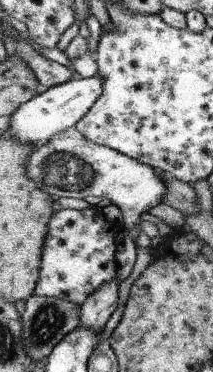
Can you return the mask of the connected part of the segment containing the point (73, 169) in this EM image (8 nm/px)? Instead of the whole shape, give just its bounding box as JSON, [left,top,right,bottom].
[27,135,167,248]

